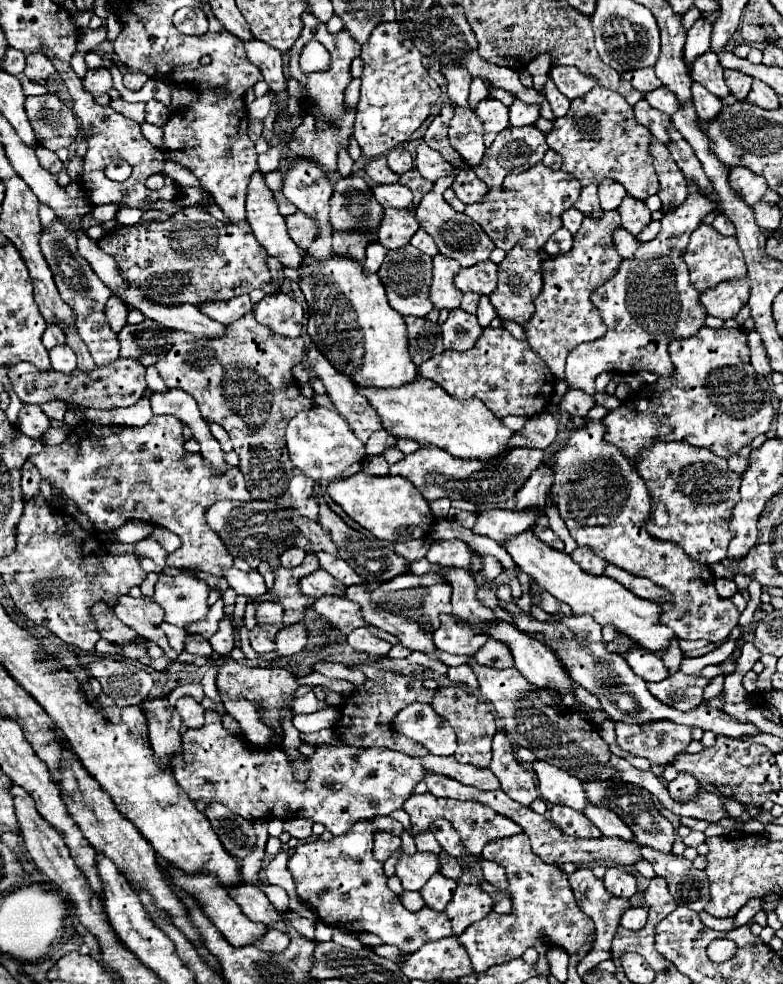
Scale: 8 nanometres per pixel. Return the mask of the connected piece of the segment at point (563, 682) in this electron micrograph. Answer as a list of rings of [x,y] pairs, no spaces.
[[[500,621],[500,623],[492,623],[492,627],[488,627],[488,631],[482,631],[486,637],[490,639],[496,639],[504,645],[508,645],[508,649],[512,651],[512,657],[514,657],[514,667],[530,681],[534,683],[536,687],[540,689],[558,689],[562,693],[568,693],[572,691],[572,685],[570,685],[570,679],[566,677],[566,671],[562,669],[562,665],[556,661],[554,653],[550,649],[546,649],[538,639],[530,637],[530,635],[524,635],[524,631],[516,631],[516,627],[512,627],[512,623],[506,623],[506,621]]]

